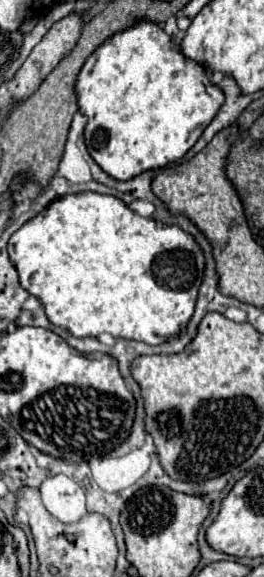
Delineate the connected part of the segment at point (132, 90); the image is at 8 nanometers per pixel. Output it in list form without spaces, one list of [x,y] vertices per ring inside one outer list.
[[[146,19],[110,35],[86,59],[76,95],[78,109],[88,117],[84,131],[88,151],[118,181],[182,159],[224,103],[224,93],[210,81],[208,69],[174,49],[172,37]]]

